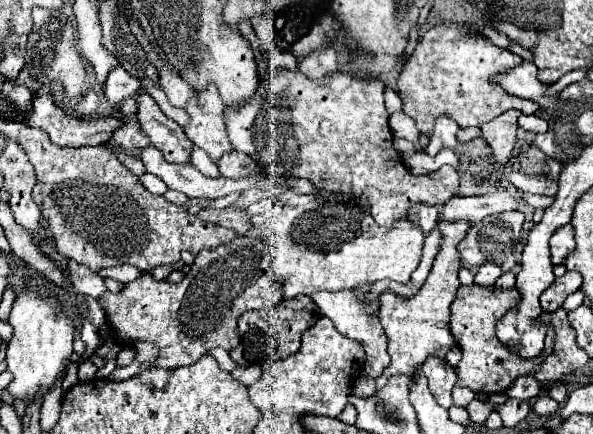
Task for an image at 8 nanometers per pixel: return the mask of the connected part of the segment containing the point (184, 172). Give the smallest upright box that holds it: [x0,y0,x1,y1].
[140,147,260,199]

